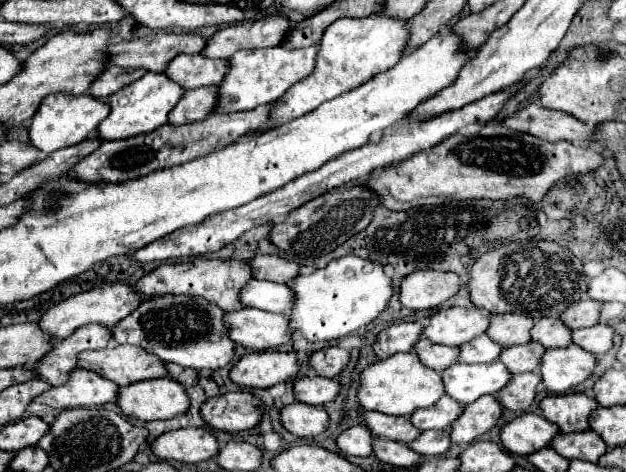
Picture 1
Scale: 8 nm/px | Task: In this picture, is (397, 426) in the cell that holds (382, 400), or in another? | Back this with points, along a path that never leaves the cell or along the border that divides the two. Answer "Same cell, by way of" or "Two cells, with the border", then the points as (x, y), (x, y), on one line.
Two cells, with the border (364, 410), (380, 411), (386, 413), (387, 415), (410, 417)

